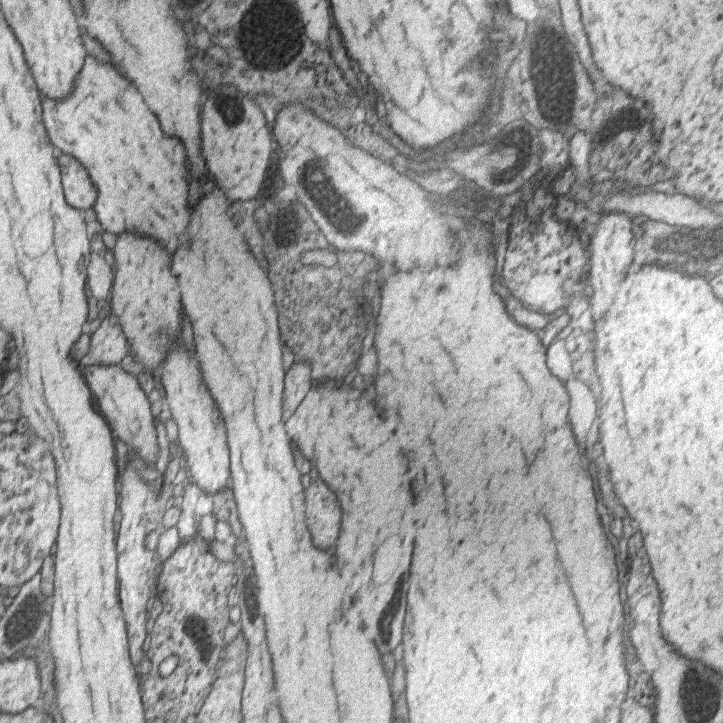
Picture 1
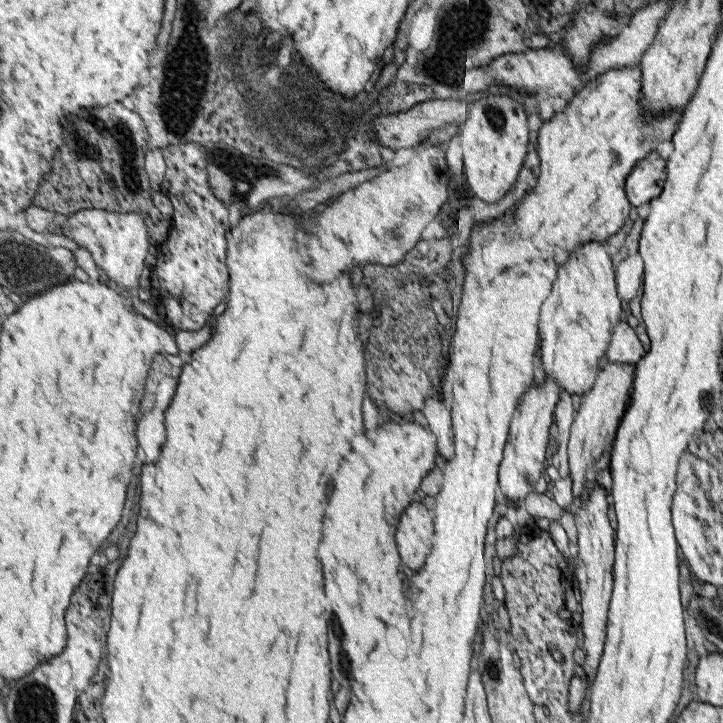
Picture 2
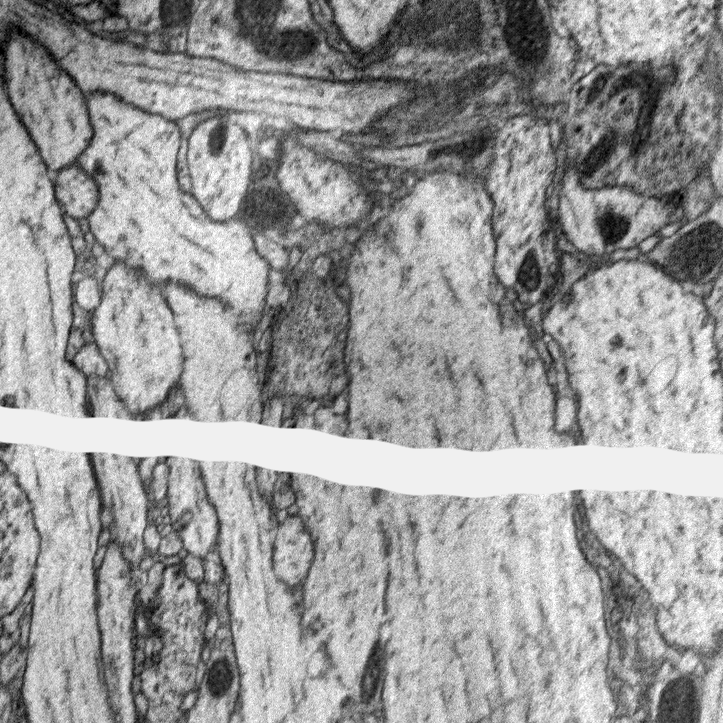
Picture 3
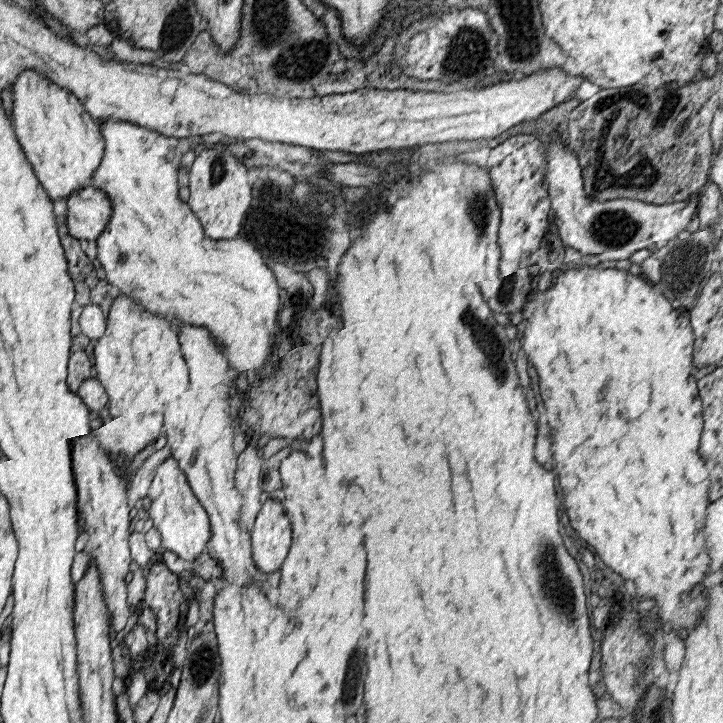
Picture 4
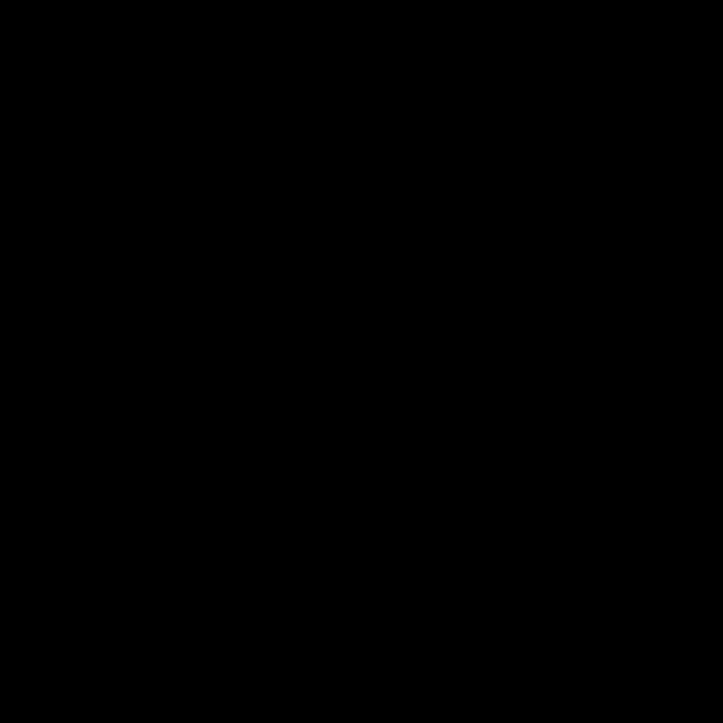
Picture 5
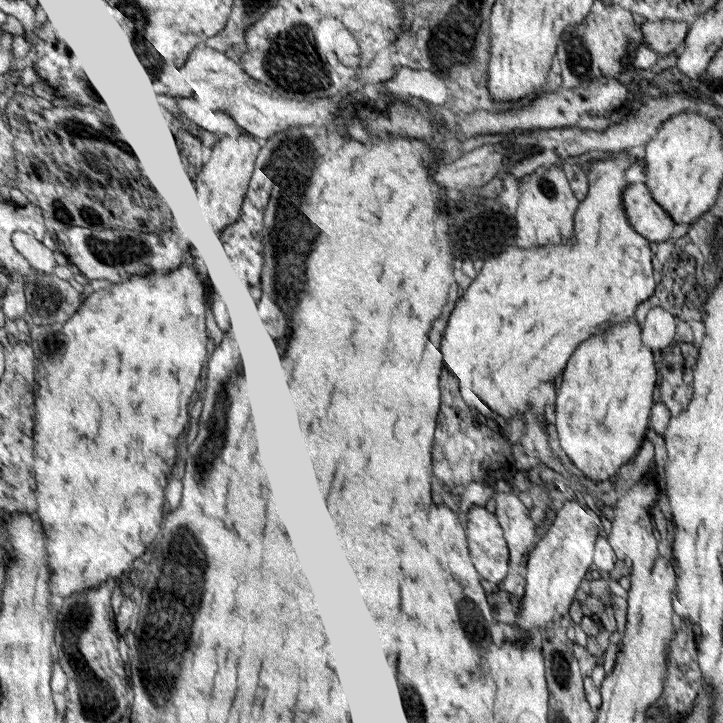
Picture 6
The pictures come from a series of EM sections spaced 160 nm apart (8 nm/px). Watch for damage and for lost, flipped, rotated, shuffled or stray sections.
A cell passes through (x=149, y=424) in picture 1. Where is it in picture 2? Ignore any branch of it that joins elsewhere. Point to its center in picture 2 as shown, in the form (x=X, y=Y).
(x=593, y=429)

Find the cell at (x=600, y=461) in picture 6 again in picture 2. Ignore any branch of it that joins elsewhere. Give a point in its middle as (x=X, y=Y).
(x=576, y=323)

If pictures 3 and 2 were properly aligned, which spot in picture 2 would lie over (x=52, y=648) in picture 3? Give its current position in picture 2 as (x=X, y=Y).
(x=669, y=630)

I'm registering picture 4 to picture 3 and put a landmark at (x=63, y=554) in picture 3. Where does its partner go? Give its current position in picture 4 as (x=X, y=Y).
(x=53, y=549)

